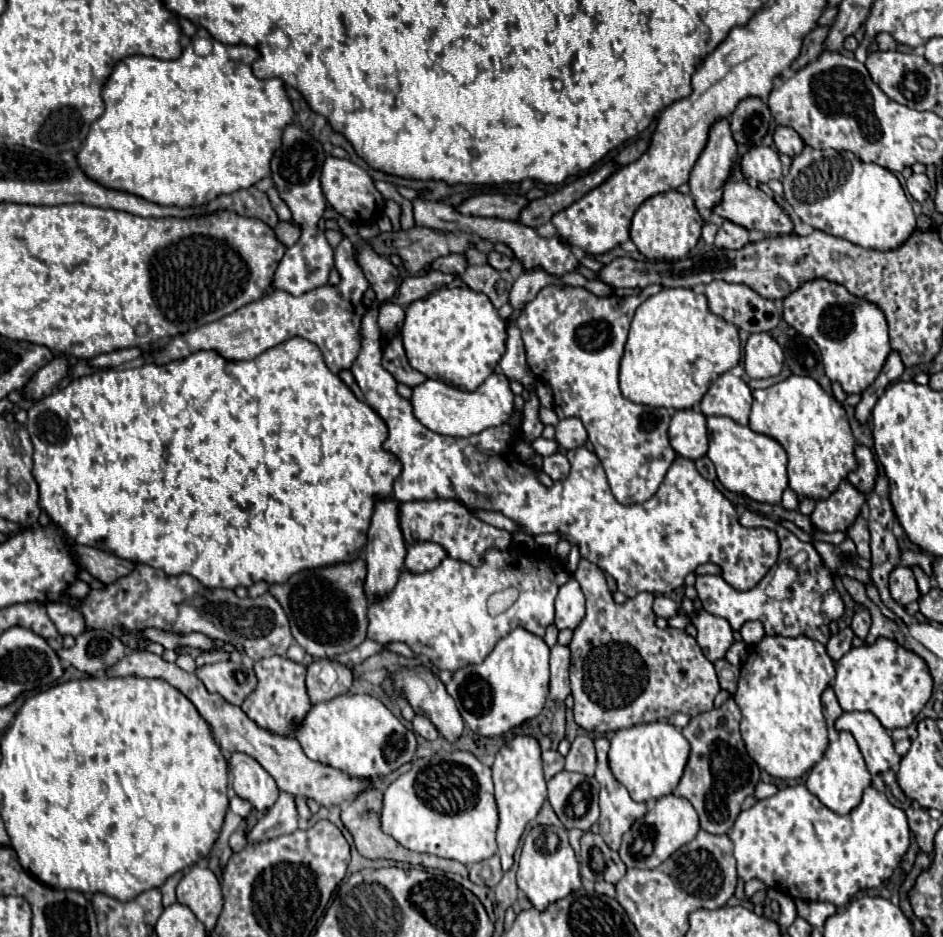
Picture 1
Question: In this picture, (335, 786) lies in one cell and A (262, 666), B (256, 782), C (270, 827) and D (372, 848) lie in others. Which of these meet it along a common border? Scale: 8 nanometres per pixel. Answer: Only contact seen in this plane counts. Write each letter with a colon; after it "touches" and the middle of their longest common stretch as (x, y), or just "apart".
A: touches (262, 726)
B: touches (259, 764)
C: touches (286, 792)
D: touches (356, 796)

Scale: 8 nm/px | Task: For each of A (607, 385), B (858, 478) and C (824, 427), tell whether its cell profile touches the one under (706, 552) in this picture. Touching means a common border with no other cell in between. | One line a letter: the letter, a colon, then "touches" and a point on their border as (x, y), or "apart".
A: touches (611, 490)
B: apart
C: apart

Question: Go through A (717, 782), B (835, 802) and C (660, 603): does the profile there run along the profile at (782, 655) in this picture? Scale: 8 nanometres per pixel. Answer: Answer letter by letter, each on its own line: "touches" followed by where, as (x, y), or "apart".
A: touches (741, 735)
B: touches (821, 757)
C: apart

